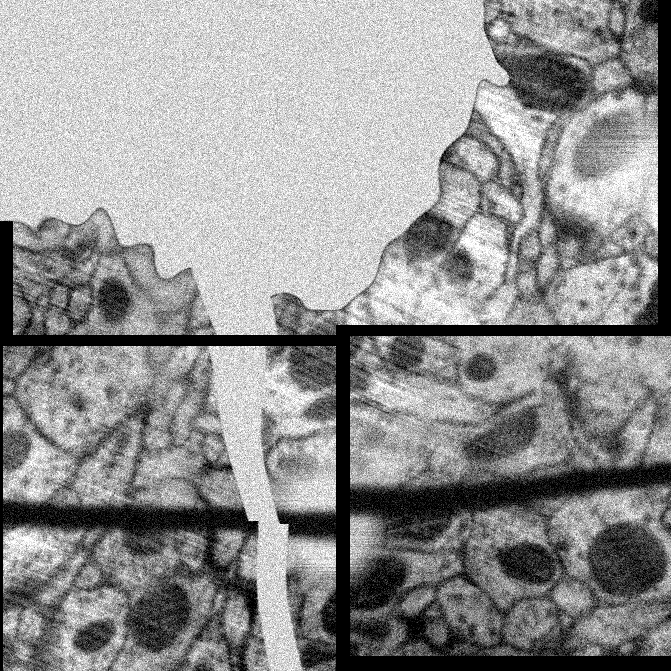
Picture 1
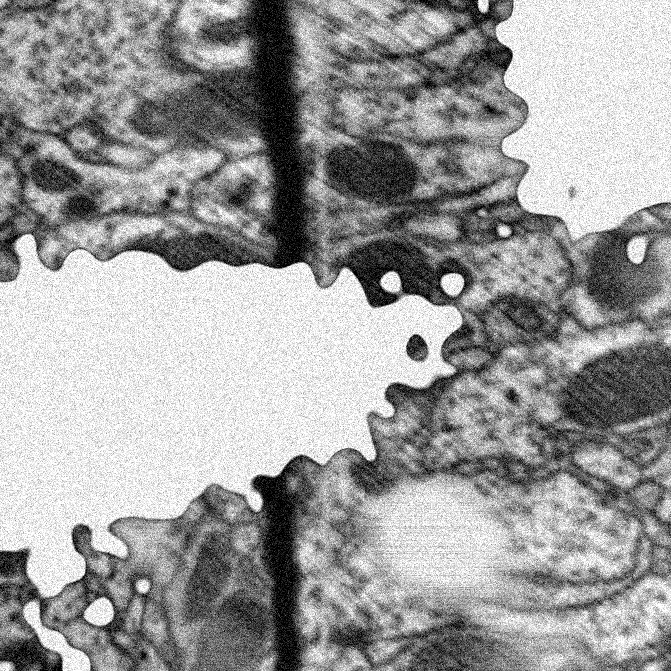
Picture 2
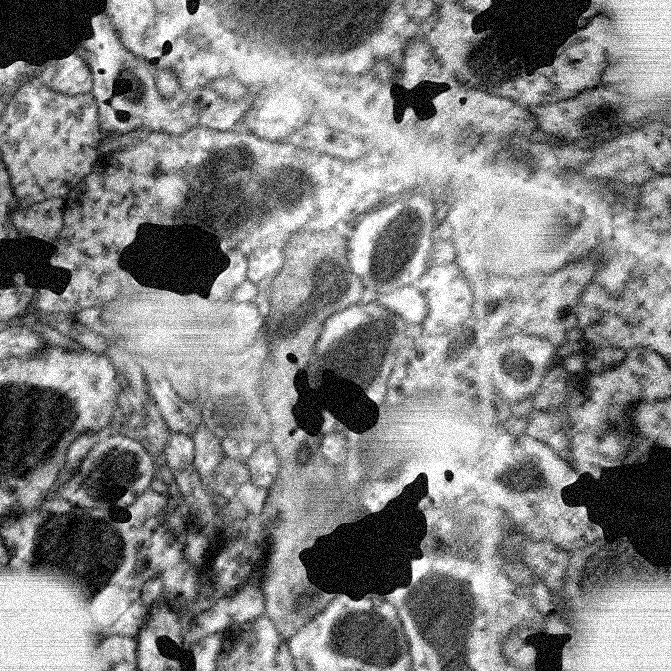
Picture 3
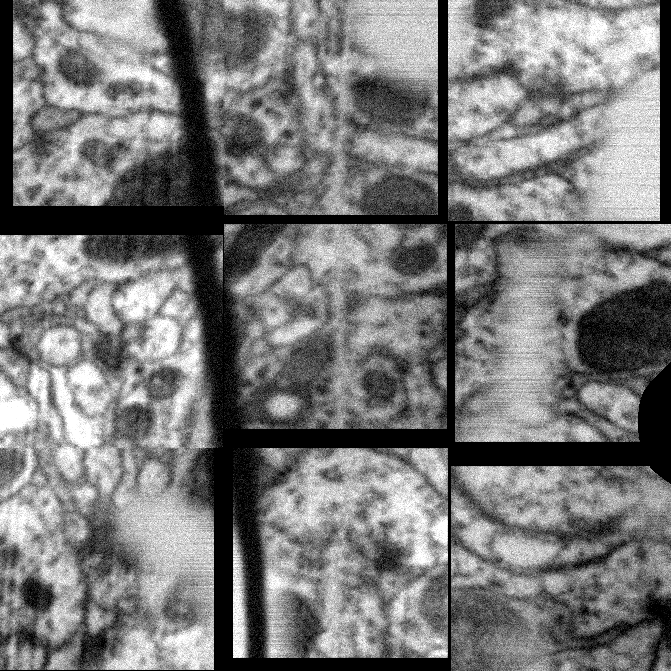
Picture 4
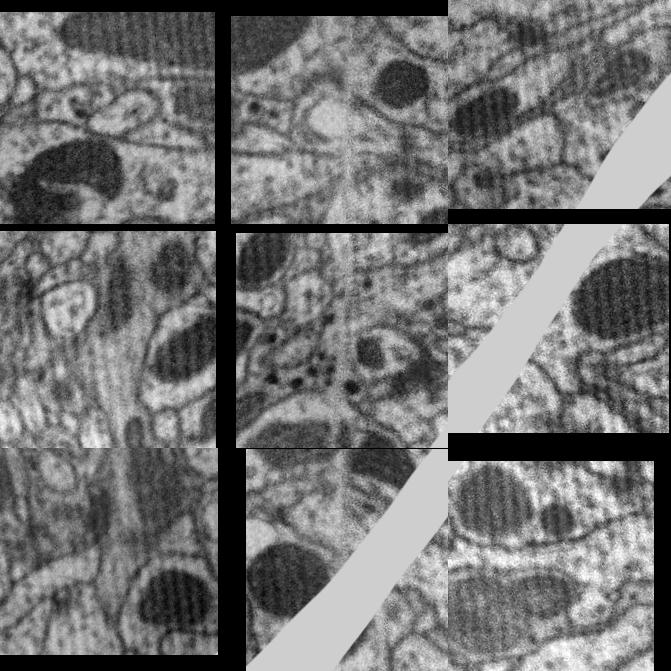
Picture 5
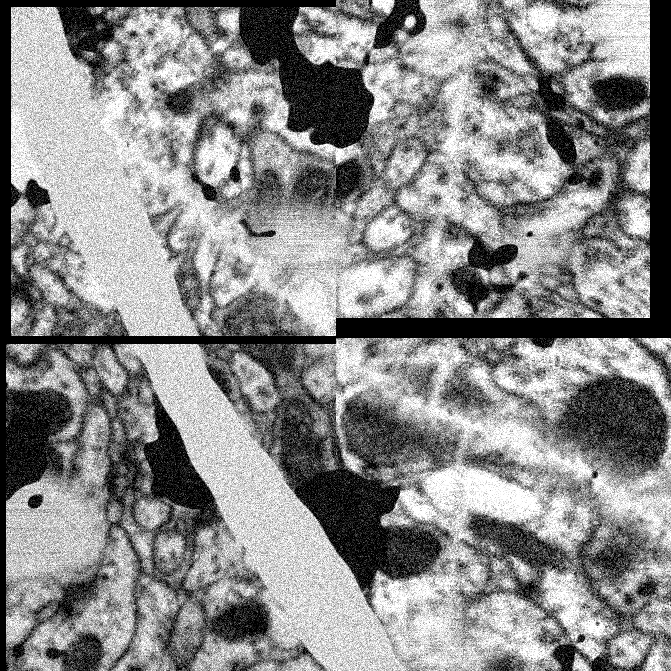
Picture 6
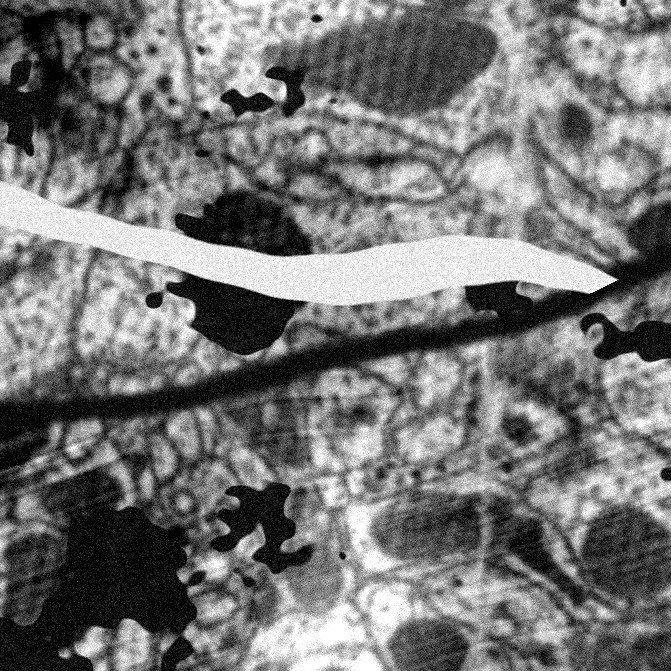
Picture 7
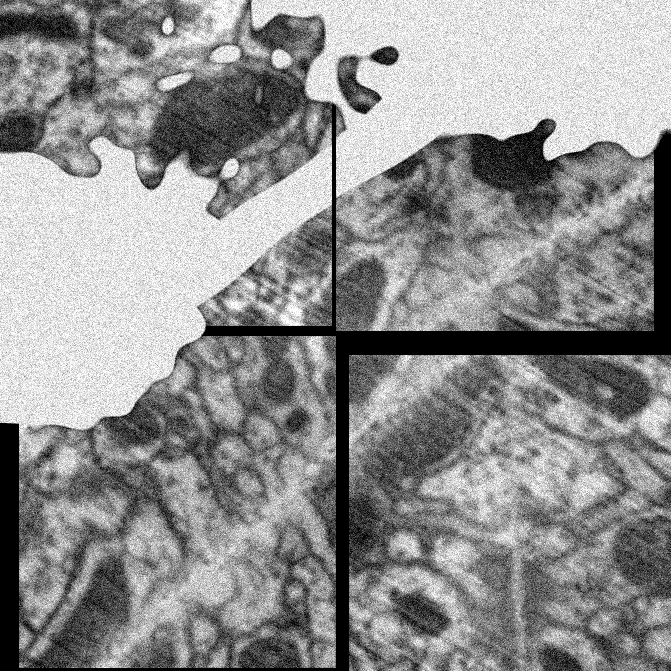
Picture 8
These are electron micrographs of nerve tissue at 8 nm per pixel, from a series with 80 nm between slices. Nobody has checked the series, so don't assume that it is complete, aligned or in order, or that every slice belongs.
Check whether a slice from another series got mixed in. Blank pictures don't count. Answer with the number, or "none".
1

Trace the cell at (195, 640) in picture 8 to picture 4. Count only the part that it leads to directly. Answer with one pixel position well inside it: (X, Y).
(23, 657)

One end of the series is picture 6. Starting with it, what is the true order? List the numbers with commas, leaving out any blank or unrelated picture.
6, 7, 5, 3, 4, 2, 8

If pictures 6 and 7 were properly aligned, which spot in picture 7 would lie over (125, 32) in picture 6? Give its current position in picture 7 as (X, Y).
(135, 145)

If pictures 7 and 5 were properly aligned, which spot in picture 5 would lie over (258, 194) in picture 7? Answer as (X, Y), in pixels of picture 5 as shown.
(78, 142)

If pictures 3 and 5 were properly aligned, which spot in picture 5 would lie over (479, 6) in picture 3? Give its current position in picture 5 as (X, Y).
(384, 33)

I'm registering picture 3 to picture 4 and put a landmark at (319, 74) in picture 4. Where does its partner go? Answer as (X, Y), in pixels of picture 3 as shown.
(421, 43)

